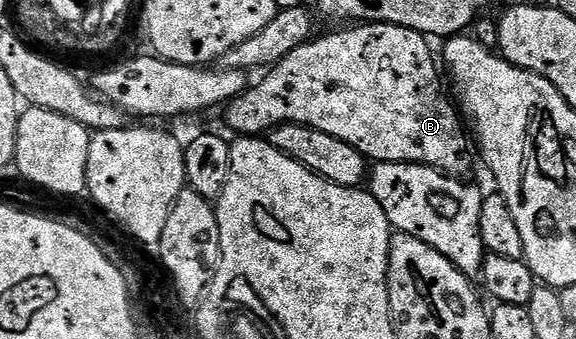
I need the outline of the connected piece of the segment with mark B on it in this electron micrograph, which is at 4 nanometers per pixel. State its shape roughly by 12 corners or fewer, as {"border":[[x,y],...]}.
{"border":[[426,34],[314,36],[224,106],[370,162],[469,169]]}

